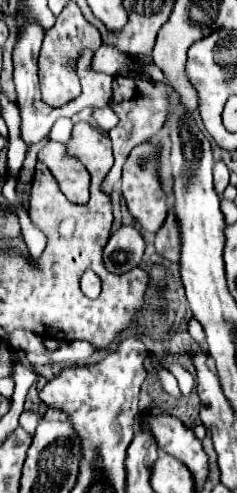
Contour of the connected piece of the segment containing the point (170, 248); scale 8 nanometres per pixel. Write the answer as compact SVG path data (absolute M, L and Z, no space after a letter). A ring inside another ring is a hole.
M173 212L167 214L165 224L161 226L161 230L155 236L155 250L159 256L171 262L179 260L179 250L181 250L181 238L179 238L179 226L177 226L177 218Z

